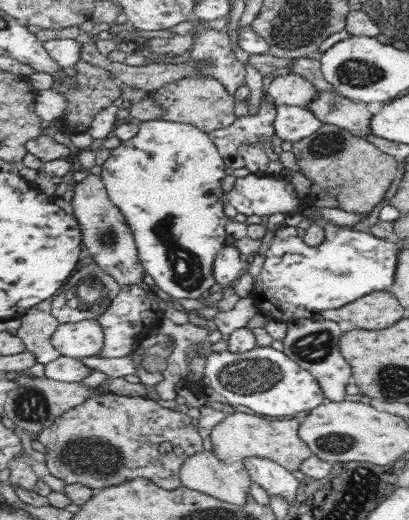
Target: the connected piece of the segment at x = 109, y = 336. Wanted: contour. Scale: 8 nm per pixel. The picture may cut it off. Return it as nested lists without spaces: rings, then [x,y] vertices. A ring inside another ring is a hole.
[[[140,285],[123,286],[110,306],[96,319],[102,327],[103,346],[95,357],[122,358],[134,352],[146,336],[156,331],[163,318],[164,313],[158,306],[158,296],[153,290],[146,292]]]

